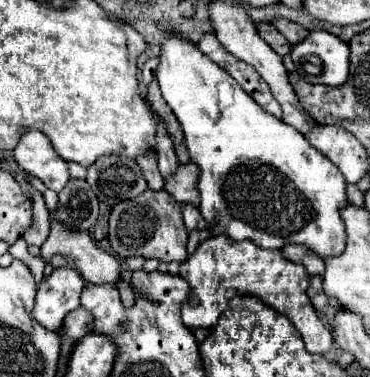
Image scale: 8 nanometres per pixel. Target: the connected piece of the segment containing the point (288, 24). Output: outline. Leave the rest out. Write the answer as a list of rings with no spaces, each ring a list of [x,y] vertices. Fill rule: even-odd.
[[[275,18],[273,20],[273,26],[291,42],[295,44],[297,40],[303,40],[307,36],[307,30],[303,26],[299,26],[297,22],[291,22],[291,20],[285,20],[285,18]]]

